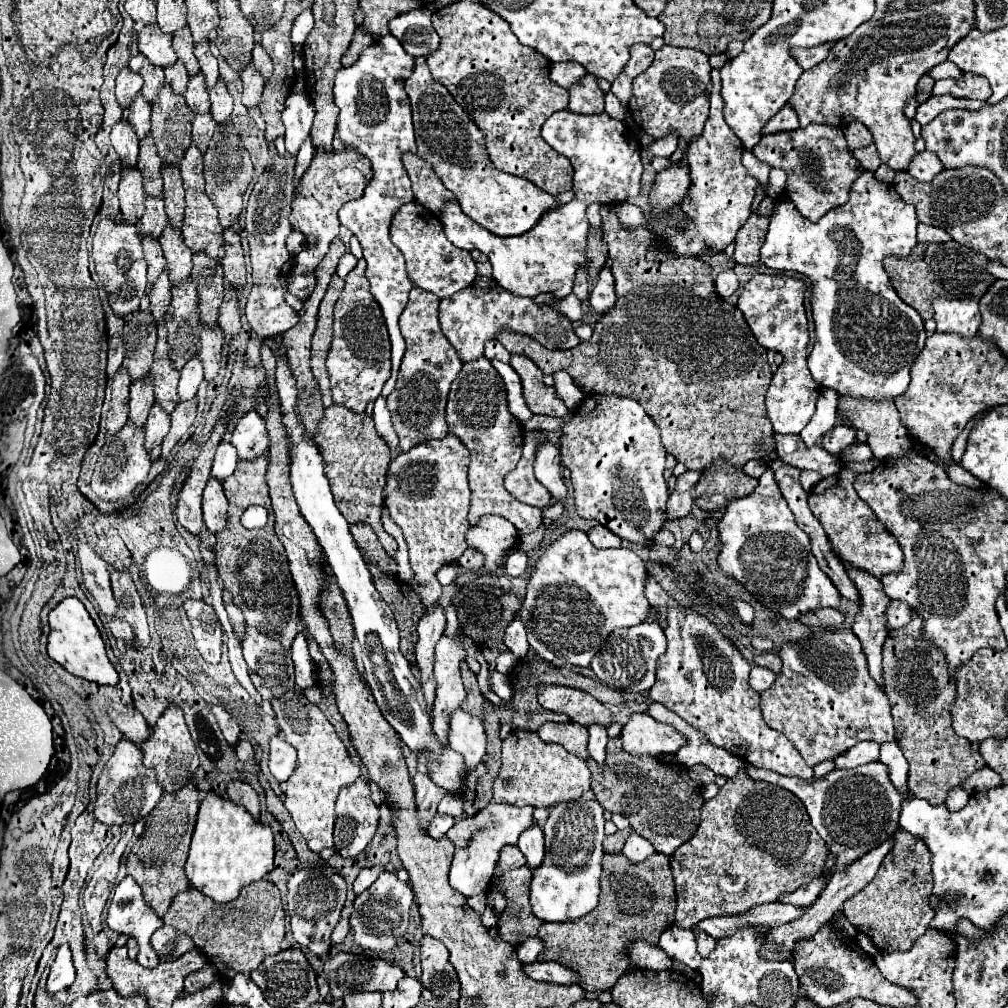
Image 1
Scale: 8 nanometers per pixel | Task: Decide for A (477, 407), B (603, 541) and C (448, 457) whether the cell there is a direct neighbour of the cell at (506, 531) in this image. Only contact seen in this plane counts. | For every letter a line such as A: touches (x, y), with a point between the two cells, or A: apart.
A: touches (500, 516)
B: apart
C: touches (465, 538)

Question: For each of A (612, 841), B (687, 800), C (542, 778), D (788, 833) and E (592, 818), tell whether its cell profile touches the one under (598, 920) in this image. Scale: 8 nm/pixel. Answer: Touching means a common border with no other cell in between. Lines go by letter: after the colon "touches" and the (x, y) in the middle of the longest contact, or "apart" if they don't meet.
A: touches (613, 853)
B: touches (663, 853)
C: apart
D: touches (674, 888)
E: touches (593, 908)

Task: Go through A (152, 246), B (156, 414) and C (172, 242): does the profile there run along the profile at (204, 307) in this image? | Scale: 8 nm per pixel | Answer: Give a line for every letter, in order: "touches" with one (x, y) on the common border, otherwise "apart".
A: apart
B: apart
C: touches (192, 266)

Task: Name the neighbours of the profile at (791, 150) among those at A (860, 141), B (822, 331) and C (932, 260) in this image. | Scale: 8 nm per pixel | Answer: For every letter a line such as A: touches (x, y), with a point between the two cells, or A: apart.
A: touches (847, 142)
B: touches (827, 212)
C: apart

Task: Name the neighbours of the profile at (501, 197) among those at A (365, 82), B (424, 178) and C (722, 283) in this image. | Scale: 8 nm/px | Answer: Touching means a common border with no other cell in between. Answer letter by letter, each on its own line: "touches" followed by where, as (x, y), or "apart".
A: touches (410, 109)
B: touches (437, 176)
C: apart

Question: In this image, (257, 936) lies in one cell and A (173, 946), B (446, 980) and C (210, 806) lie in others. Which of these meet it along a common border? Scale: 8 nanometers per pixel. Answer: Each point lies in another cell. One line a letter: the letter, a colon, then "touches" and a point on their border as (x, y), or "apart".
A: touches (181, 932)
B: apart
C: touches (225, 902)

